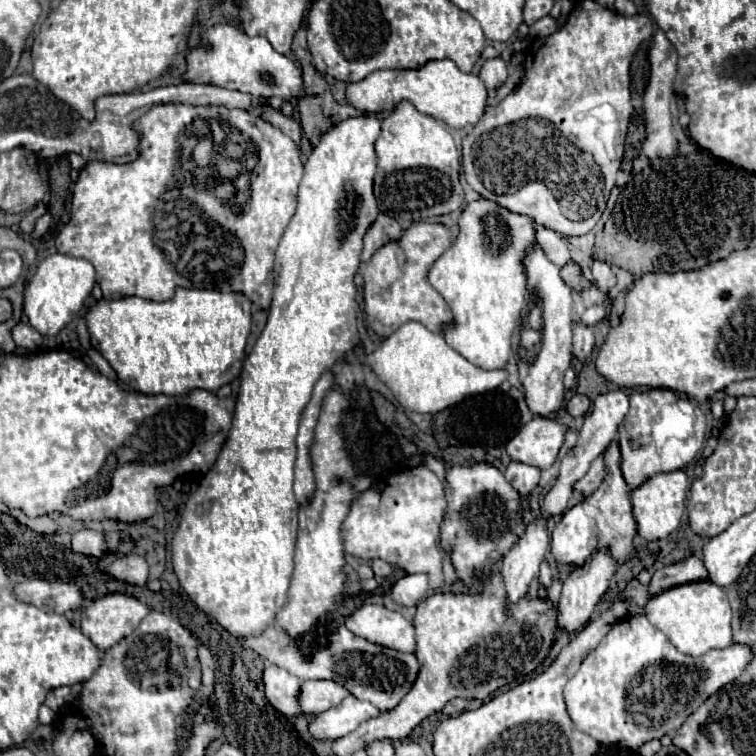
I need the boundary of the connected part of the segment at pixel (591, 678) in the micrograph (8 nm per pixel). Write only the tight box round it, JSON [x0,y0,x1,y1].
[563,615,753,749]

